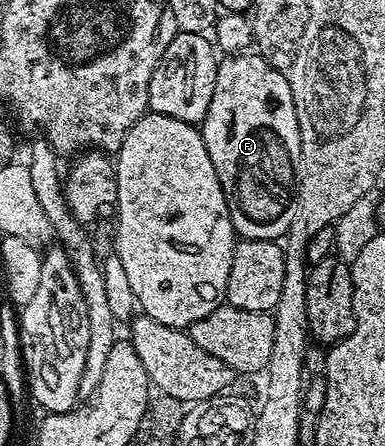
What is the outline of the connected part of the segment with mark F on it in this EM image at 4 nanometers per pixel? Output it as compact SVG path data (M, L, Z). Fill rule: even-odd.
M254 51L223 56L216 71L216 91L212 91L212 103L208 103L208 115L200 122L200 132L204 147L208 147L212 167L216 167L235 234L242 239L278 241L285 238L290 230L292 214L296 211L296 186L302 163L300 127L289 76L283 70L272 67Z

